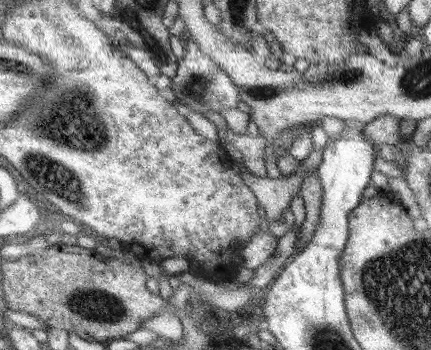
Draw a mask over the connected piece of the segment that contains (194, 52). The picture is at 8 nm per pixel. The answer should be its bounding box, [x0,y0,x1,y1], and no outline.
[169,37,241,115]

